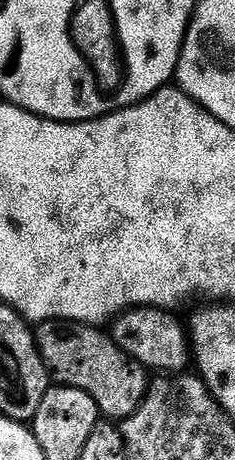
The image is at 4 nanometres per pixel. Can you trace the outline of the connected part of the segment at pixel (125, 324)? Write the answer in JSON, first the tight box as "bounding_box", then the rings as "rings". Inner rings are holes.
{"bounding_box":[111,306,191,372],"rings":[[[155,306],[130,308],[112,319],[111,337],[113,343],[135,362],[140,362],[149,372],[181,372],[191,362],[191,343],[187,330],[172,318],[170,311]]]}

